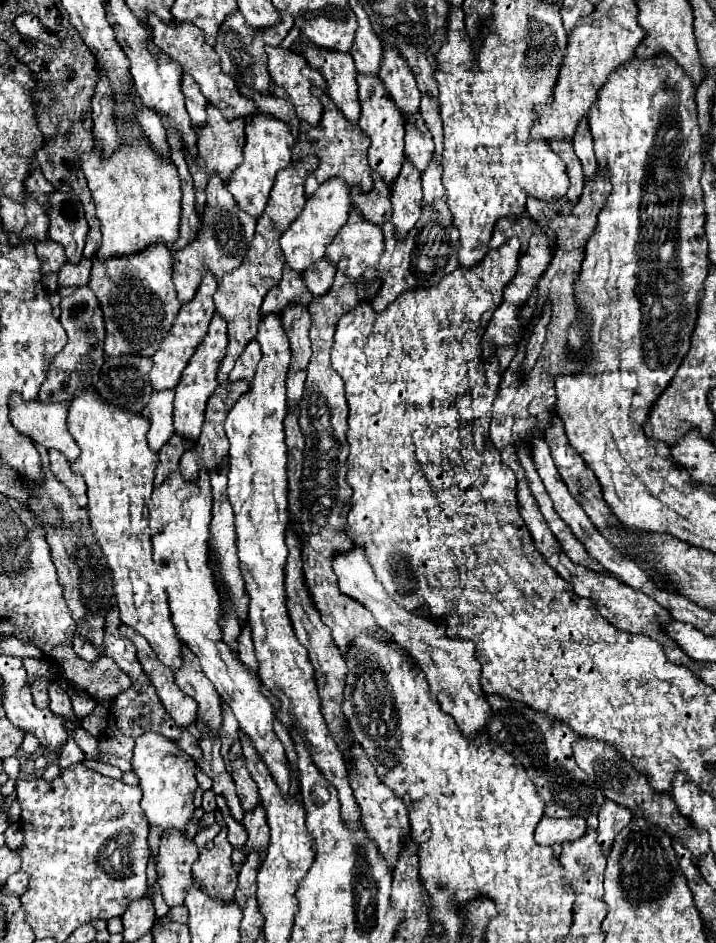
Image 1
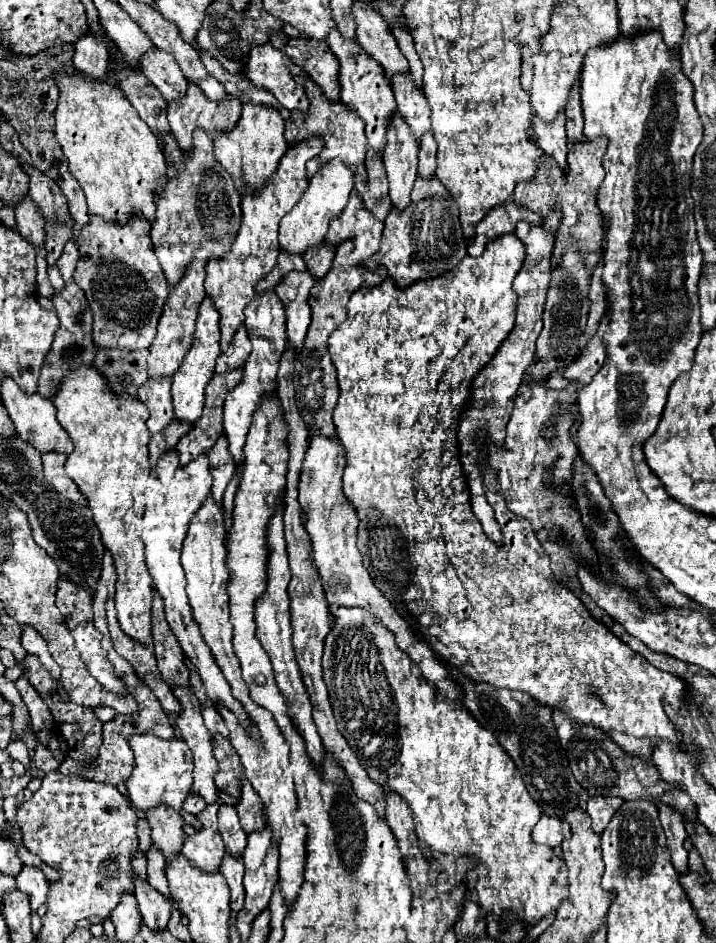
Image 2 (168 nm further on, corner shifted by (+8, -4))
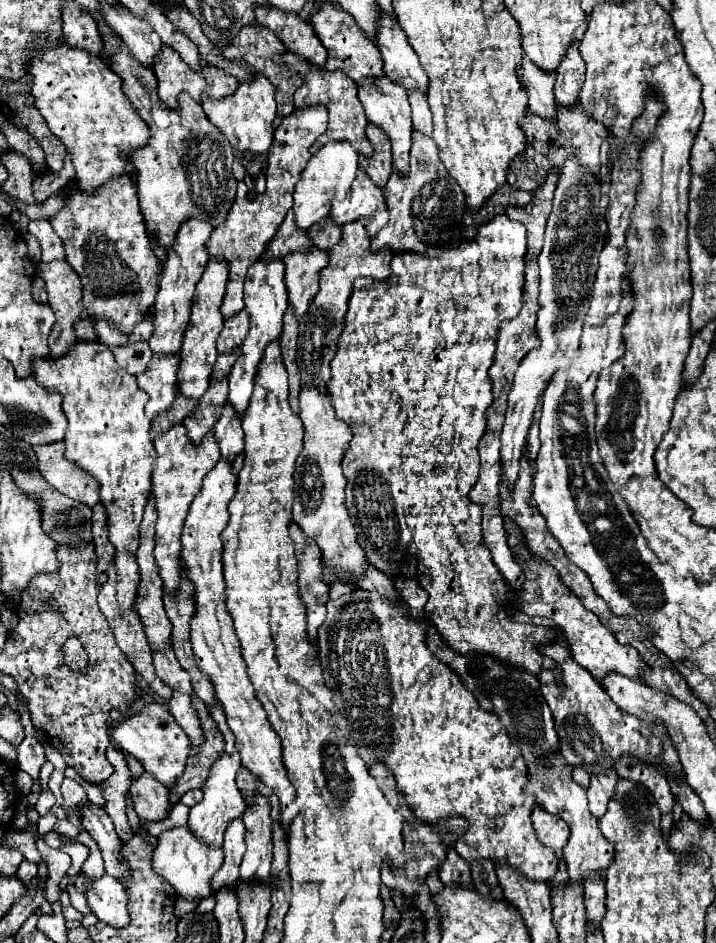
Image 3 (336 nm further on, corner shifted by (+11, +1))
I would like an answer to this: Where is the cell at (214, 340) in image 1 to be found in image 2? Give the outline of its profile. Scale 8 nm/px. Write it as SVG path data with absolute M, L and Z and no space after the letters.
M206 297L198 309L198 321L196 321L196 333L194 333L194 343L184 357L178 373L172 377L172 403L174 403L174 417L182 423L196 423L198 417L202 415L202 405L204 405L204 387L214 375L214 363L216 357L220 355L220 329L218 329L218 311L214 305L210 305L210 299Z

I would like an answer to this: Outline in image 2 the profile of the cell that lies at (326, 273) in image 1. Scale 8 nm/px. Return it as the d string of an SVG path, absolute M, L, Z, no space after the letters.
M318 247L318 249L310 249L310 253L304 253L304 263L306 269L312 273L314 279L322 279L330 267L332 267L332 259L334 259L334 251Z

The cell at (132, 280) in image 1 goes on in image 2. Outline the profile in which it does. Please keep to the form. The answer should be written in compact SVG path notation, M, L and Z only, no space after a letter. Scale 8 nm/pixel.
M90 217L76 245L80 261L74 281L84 289L94 313L94 345L100 349L148 349L156 337L156 325L170 295L162 267L154 257L150 223L138 217L130 225L110 225L102 217Z

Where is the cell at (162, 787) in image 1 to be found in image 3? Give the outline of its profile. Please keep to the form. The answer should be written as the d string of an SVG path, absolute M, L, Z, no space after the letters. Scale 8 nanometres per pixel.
M151 702L139 714L129 716L127 720L115 722L111 736L121 746L123 752L135 756L143 764L143 768L151 772L167 788L171 788L171 784L183 774L191 742L183 732L183 728L175 722L167 704Z

